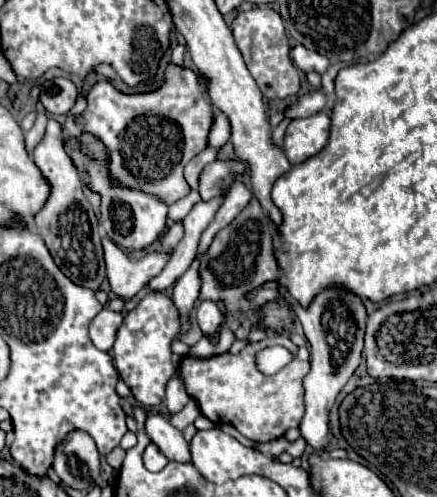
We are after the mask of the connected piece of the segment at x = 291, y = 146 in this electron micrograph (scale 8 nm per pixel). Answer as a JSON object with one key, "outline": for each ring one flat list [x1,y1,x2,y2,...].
{"outline":[[318,113,304,119,292,119,284,135,284,153,290,165,304,163,320,153,330,137,330,119,326,113]]}

